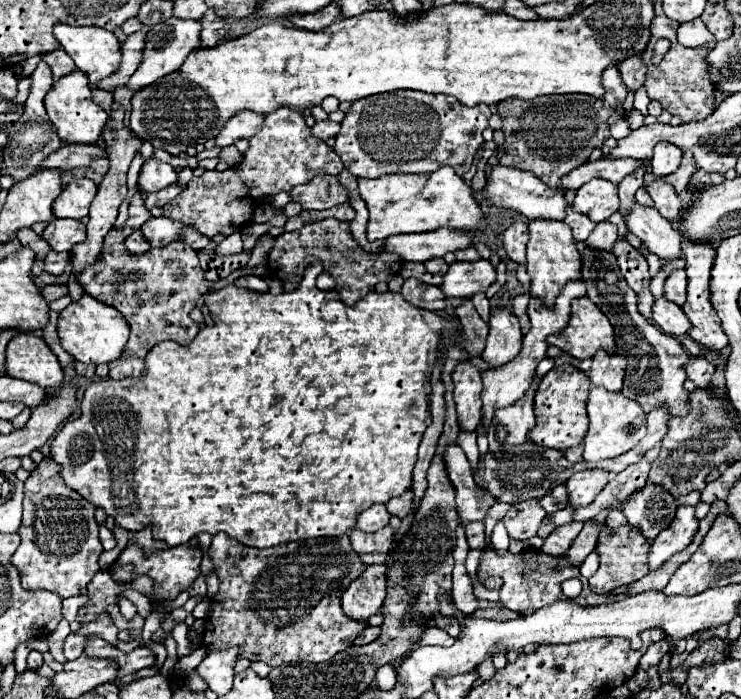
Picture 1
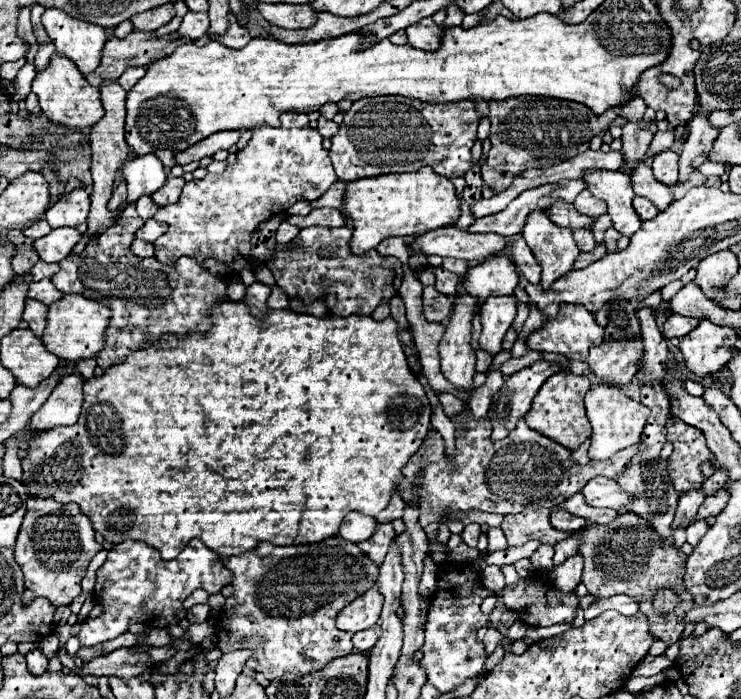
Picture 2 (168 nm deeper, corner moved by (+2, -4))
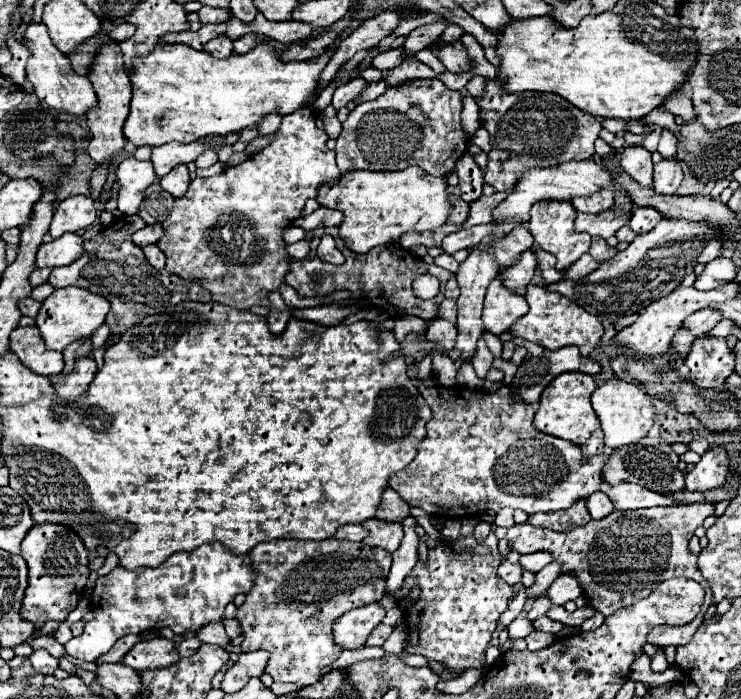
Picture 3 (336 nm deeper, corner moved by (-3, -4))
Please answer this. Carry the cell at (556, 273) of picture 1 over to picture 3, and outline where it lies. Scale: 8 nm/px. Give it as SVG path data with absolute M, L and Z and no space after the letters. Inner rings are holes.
M540 200L532 206L530 210L530 222L528 222L528 230L532 232L536 244L544 250L550 252L558 258L558 268L566 270L572 262L576 262L582 254L588 252L590 248L590 238L584 232L576 232L574 230L574 220L576 220L576 210L568 200Z

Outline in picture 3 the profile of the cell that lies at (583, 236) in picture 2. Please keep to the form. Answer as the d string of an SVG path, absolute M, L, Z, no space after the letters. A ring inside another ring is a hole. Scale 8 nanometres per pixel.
M592 238L592 246L590 246L590 256L596 260L596 262L604 262L604 260L610 260L616 256L616 248L610 248L606 244L604 238Z

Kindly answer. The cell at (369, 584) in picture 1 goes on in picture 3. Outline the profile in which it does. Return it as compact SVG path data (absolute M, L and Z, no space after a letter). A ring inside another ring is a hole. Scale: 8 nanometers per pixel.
M378 602L368 604L364 608L354 608L352 612L346 612L332 626L334 642L344 650L362 648L366 644L368 636L372 634L372 630L382 622L384 614L386 614L386 610Z

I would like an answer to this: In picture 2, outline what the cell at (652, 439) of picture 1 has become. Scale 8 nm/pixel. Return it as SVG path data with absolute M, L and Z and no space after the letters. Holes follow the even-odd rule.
M469 412L461 418L453 420L457 434L455 434L455 452L451 460L447 460L443 452L443 438L437 432L429 432L423 440L419 452L411 456L411 460L403 468L403 484L399 490L403 492L403 500L411 502L413 498L419 500L421 512L455 512L455 510L481 510L493 514L517 514L525 508L553 508L579 492L587 480L595 476L607 476L617 480L619 474L625 470L625 464L639 453L640 445L631 446L619 451L611 460L603 462L589 462L585 466L575 464L571 460L571 450L563 448L561 444L545 438L543 434L527 428L525 420L519 420L517 428L509 432L509 436L501 442L491 442L491 422L489 418L473 420ZM415 476L423 476L423 486L413 488Z

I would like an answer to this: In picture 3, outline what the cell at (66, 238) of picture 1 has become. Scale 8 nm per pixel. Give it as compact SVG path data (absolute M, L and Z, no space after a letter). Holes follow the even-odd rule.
M64 234L50 244L42 244L36 252L36 266L56 268L72 264L82 252L82 238L78 234Z

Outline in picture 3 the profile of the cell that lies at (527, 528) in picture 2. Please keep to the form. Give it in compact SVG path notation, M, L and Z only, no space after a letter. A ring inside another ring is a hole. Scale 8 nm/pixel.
M682 504L682 506L672 506L672 508L646 508L646 510L626 510L626 512L614 510L606 518L590 520L586 526L574 528L570 532L544 530L544 528L532 526L532 524L514 524L512 528L508 528L506 536L512 542L514 550L520 554L532 554L532 552L540 552L540 550L550 552L552 558L562 566L562 574L574 574L578 578L578 584L580 584L584 596L588 598L588 604L592 608L596 608L598 612L600 612L600 604L602 604L602 614L606 614L606 616L614 614L614 610L624 608L624 604L632 606L632 600L646 598L650 592L644 592L644 588L655 589L658 584L668 578L684 576L684 578L692 578L692 580L700 582L705 588L704 604L694 618L694 622L690 622L686 626L656 626L650 630L648 642L656 644L660 648L666 648L666 646L682 646L688 640L692 640L692 636L704 621L704 615L712 604L712 590L698 570L698 564L696 564L698 558L688 550L688 540L694 536L694 530L698 526L702 526L702 522L712 514L714 514L714 506L710 506L710 504Z

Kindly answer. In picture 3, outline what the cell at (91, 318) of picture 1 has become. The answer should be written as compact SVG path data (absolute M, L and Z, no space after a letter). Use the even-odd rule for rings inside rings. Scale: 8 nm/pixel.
M68 286L68 288L54 290L42 302L42 306L38 310L38 316L36 316L36 326L42 332L46 348L62 352L70 342L92 336L92 332L104 322L108 310L110 310L110 302L104 296L92 294L92 292L84 290L84 288Z

